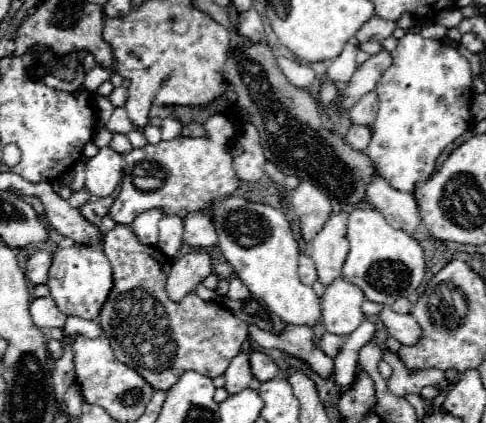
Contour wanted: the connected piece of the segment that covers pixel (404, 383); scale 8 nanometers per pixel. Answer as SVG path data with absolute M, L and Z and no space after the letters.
M382 347L382 359L386 363L392 365L392 377L388 379L388 389L398 395L398 397L404 397L408 393L420 393L422 387L426 385L434 385L438 391L444 391L444 385L448 385L446 377L444 377L444 371L440 369L430 369L430 371L416 371L416 373L410 373L398 359L396 355Z

